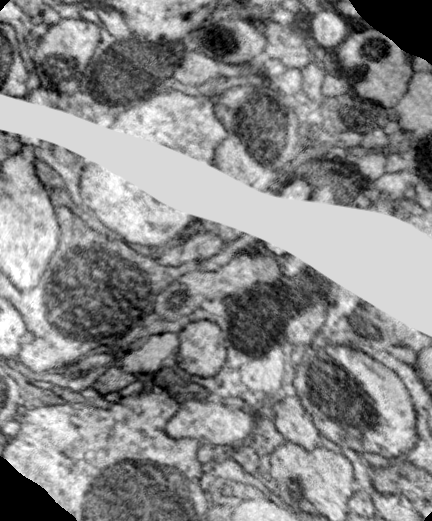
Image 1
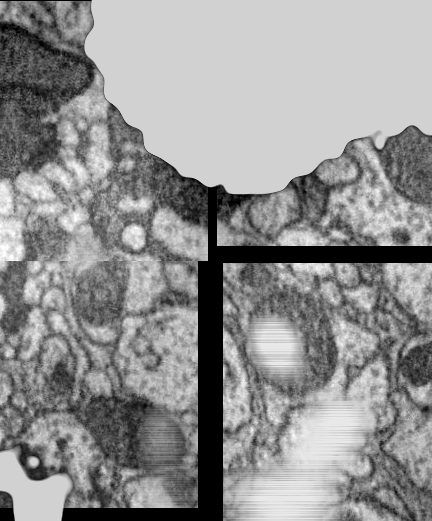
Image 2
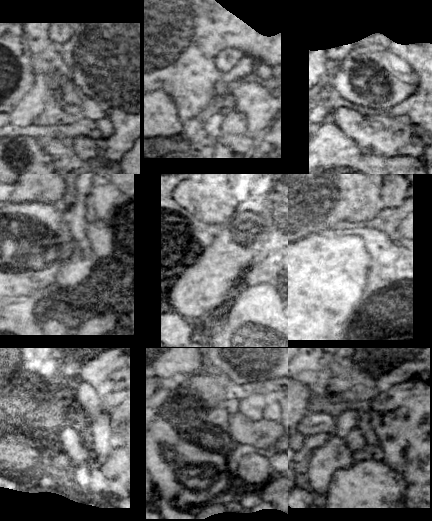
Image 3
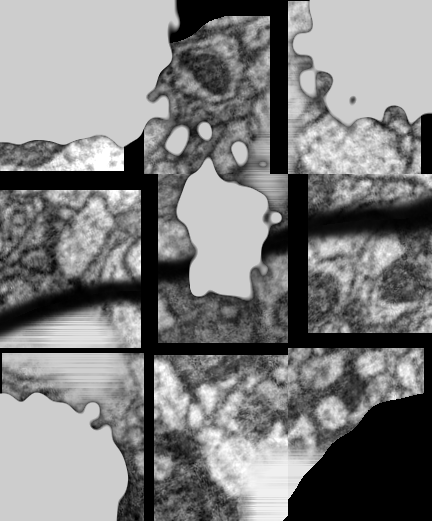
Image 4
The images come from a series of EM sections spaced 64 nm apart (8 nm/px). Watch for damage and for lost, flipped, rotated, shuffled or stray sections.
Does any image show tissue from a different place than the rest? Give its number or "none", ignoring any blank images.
none

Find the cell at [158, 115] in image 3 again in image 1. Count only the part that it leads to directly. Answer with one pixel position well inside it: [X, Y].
[209, 423]

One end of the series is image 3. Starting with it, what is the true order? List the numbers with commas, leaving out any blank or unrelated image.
3, 2, 1, 4

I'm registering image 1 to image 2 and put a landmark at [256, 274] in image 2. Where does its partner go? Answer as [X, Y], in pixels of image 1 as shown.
[177, 300]

